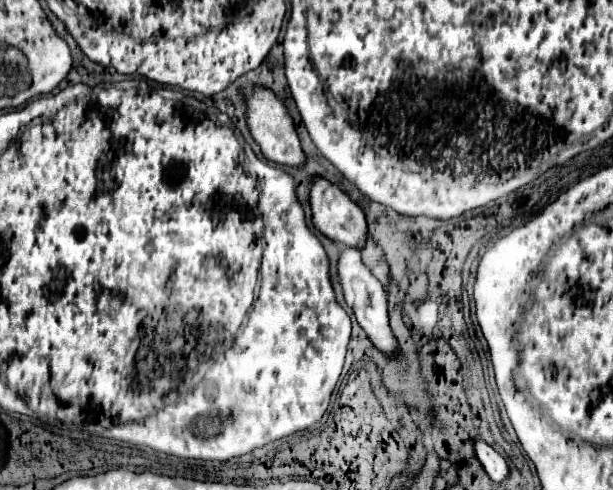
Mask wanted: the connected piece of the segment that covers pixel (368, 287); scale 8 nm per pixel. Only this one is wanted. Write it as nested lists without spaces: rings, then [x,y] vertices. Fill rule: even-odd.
[[[340,245],[340,263],[338,263],[338,273],[340,273],[340,283],[342,283],[342,289],[344,289],[344,297],[346,297],[346,303],[352,307],[360,327],[366,331],[366,335],[372,339],[372,343],[396,357],[398,355],[398,343],[392,335],[392,329],[388,325],[388,301],[386,301],[386,293],[384,293],[384,287],[382,283],[370,273],[370,269],[366,269],[366,265],[362,265],[362,257],[360,257],[360,251],[358,249],[350,249],[348,245]]]

